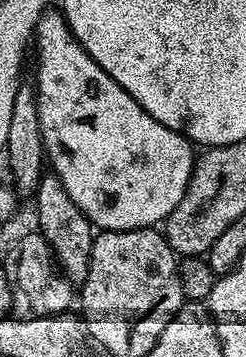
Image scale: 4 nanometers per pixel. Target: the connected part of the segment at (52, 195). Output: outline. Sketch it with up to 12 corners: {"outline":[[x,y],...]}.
{"outline":[[42,174],[36,229],[61,273],[85,282],[93,223],[63,180]]}

